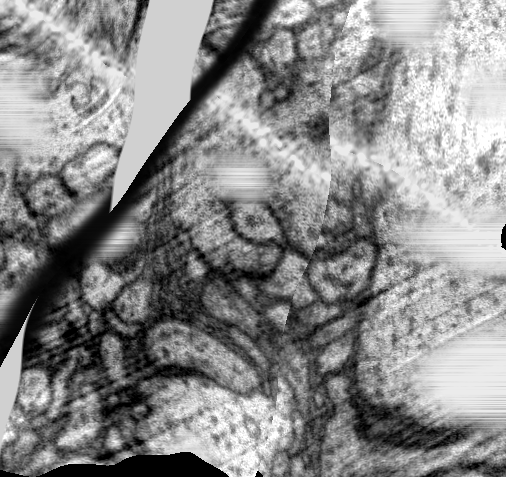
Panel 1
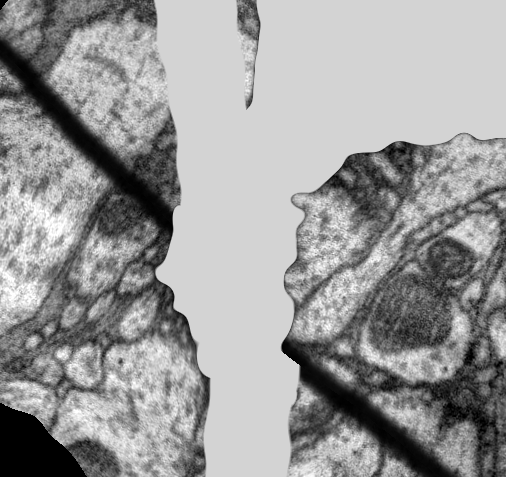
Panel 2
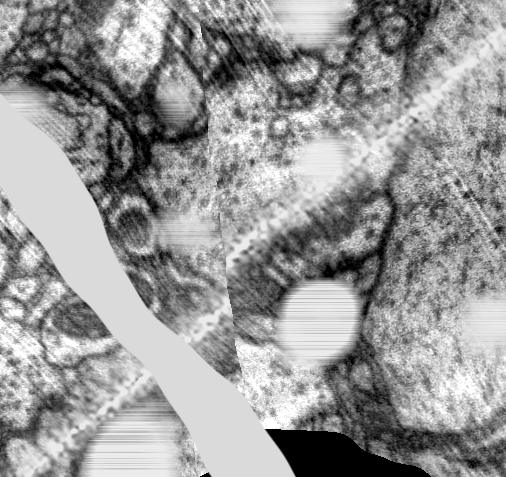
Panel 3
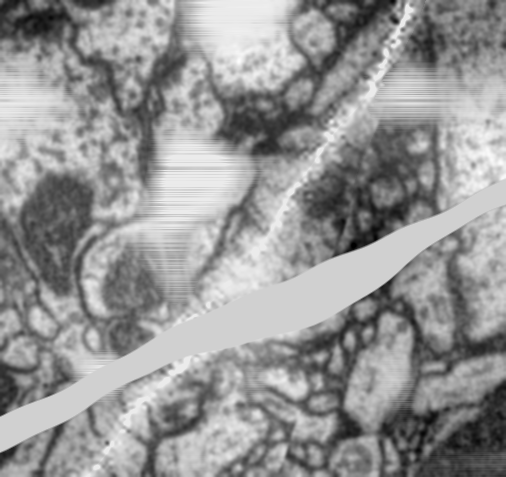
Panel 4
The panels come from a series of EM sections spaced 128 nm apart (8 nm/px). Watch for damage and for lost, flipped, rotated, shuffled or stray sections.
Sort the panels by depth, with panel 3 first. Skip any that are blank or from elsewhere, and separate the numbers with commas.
3, 1, 2, 4

